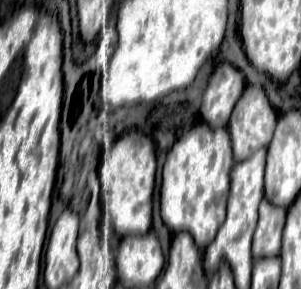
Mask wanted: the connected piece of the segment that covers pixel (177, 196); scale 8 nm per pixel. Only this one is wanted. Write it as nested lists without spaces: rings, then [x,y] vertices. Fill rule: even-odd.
[[[199,124],[183,134],[167,152],[161,182],[161,218],[171,232],[189,232],[201,252],[213,242],[223,222],[231,168],[233,152],[225,128],[209,130],[207,124]]]

